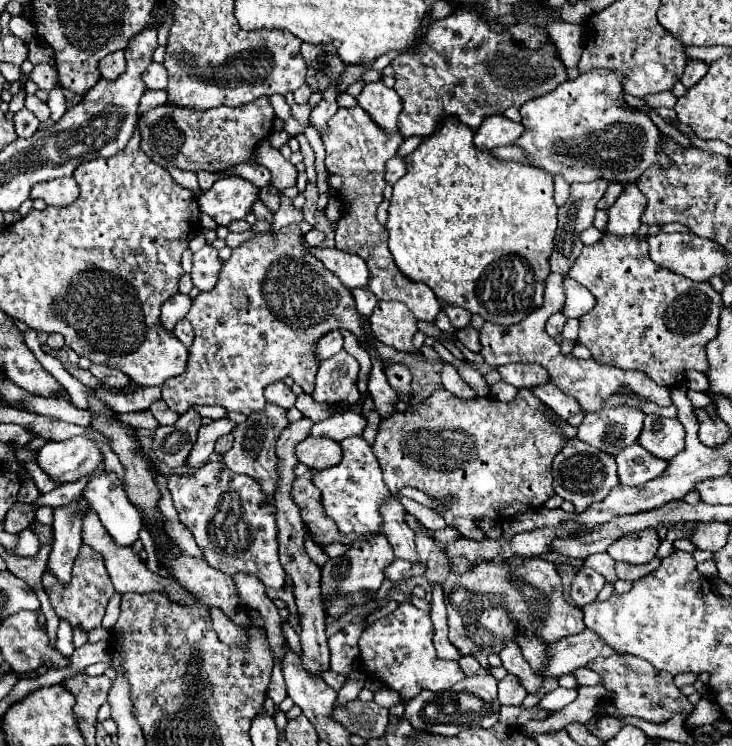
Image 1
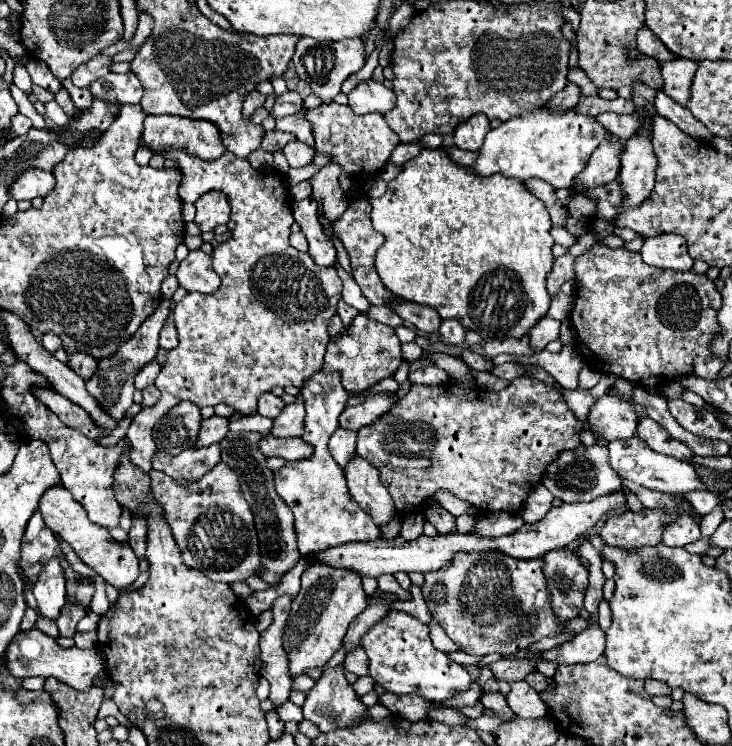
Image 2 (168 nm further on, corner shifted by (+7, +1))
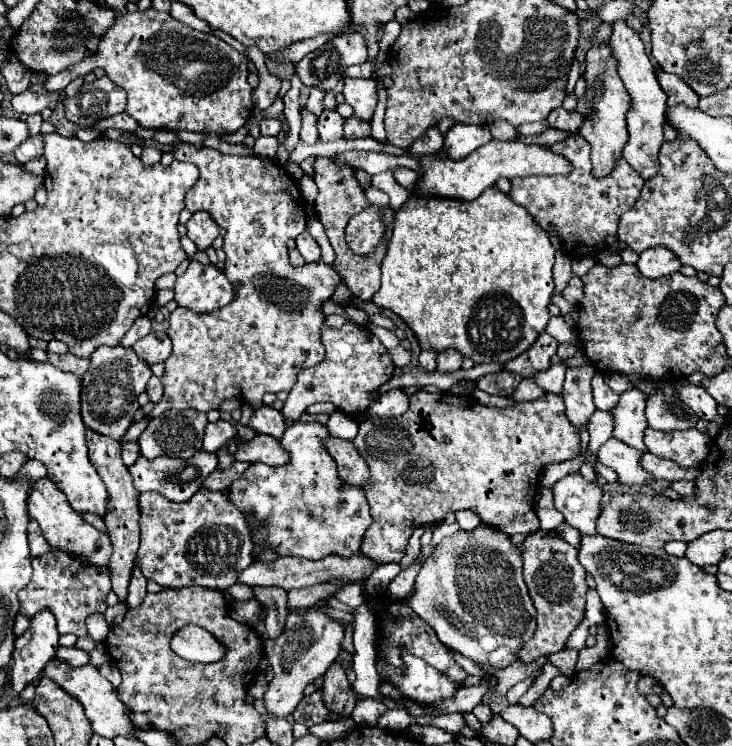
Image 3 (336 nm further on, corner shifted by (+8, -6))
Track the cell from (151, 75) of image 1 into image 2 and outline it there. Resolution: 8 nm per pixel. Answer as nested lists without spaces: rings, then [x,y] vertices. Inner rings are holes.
[[[133,72],[127,74],[105,74],[103,78],[93,80],[87,90],[93,98],[101,98],[107,104],[137,104],[143,96],[141,82]]]

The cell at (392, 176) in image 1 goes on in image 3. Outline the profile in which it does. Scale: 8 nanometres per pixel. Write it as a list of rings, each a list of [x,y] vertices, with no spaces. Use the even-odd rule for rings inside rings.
[[[430,127],[430,131],[426,135],[422,135],[422,139],[418,139],[410,151],[412,155],[426,155],[426,153],[438,153],[442,149],[442,143],[444,143],[444,137],[440,135],[438,127]]]

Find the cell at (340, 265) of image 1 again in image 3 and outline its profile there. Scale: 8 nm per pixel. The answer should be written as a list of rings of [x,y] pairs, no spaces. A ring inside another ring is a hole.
[[[304,229],[304,233],[300,233],[300,235],[298,235],[296,245],[298,245],[298,251],[302,253],[302,257],[306,259],[306,263],[320,261],[320,257],[322,257],[320,245],[318,245],[318,243],[316,243],[316,239],[308,233],[308,229]]]

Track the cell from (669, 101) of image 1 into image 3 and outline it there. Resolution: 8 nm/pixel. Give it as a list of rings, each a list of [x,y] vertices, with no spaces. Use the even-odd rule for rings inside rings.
[[[558,107],[548,115],[550,127],[562,129],[562,131],[572,131],[572,133],[576,133],[582,127],[584,119],[586,119],[586,115],[582,115],[578,111],[566,111],[564,107]]]

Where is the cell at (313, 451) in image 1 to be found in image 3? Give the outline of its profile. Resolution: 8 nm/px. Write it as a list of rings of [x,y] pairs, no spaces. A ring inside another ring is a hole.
[[[258,435],[250,443],[244,443],[236,451],[236,461],[248,461],[248,463],[266,463],[266,465],[284,465],[288,463],[290,453],[286,453],[278,439],[270,435]]]

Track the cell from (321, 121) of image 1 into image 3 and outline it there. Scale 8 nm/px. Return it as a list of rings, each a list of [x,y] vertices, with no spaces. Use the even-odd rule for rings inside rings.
[[[360,33],[338,35],[296,63],[296,75],[306,87],[332,91],[342,71],[350,65],[362,65],[368,59],[366,41]]]

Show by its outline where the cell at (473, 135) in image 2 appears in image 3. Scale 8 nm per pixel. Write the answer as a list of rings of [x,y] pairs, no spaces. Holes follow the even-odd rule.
[[[456,123],[444,137],[444,149],[450,159],[466,159],[474,149],[486,145],[492,139],[486,125],[464,125]]]

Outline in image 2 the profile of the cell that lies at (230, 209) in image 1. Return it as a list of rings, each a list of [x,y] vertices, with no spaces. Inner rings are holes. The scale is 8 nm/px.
[[[207,192],[195,202],[197,214],[195,224],[201,228],[201,232],[211,232],[215,226],[227,224],[231,216],[231,208],[227,204],[227,196],[223,192]]]

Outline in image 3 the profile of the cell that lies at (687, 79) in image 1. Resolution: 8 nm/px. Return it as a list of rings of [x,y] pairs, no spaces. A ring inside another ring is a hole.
[[[658,71],[658,81],[664,93],[668,95],[668,107],[674,107],[680,103],[694,109],[698,105],[698,95],[688,87],[688,83],[684,83],[682,77],[666,71]]]

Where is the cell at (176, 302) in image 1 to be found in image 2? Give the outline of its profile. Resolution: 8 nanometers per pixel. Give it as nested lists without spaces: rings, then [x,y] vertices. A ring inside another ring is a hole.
[[[163,300],[159,304],[159,308],[141,324],[139,332],[131,338],[125,340],[123,344],[119,344],[119,352],[115,352],[115,356],[111,358],[103,358],[99,360],[97,372],[95,376],[91,376],[85,386],[87,392],[97,400],[97,404],[115,420],[121,420],[125,416],[125,412],[129,410],[129,406],[133,404],[133,392],[135,392],[135,376],[139,374],[139,370],[149,364],[159,350],[159,330],[163,328],[165,320],[169,314],[169,300]]]

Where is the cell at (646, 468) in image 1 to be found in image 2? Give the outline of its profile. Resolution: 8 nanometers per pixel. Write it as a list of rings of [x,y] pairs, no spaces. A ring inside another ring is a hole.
[[[637,436],[627,438],[627,440],[609,442],[609,462],[621,478],[627,478],[627,480],[631,480],[639,486],[649,488],[649,490],[659,490],[659,492],[669,492],[669,494],[689,492],[689,490],[703,490],[703,484],[697,478],[697,472],[691,464],[675,460],[671,456],[663,456],[659,452],[653,452]]]

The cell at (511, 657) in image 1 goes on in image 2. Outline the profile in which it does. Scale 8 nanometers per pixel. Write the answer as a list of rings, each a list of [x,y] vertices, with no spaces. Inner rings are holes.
[[[523,680],[511,682],[511,692],[507,694],[507,704],[515,712],[517,718],[543,718],[547,714],[547,706],[541,702],[539,694],[525,684]]]

